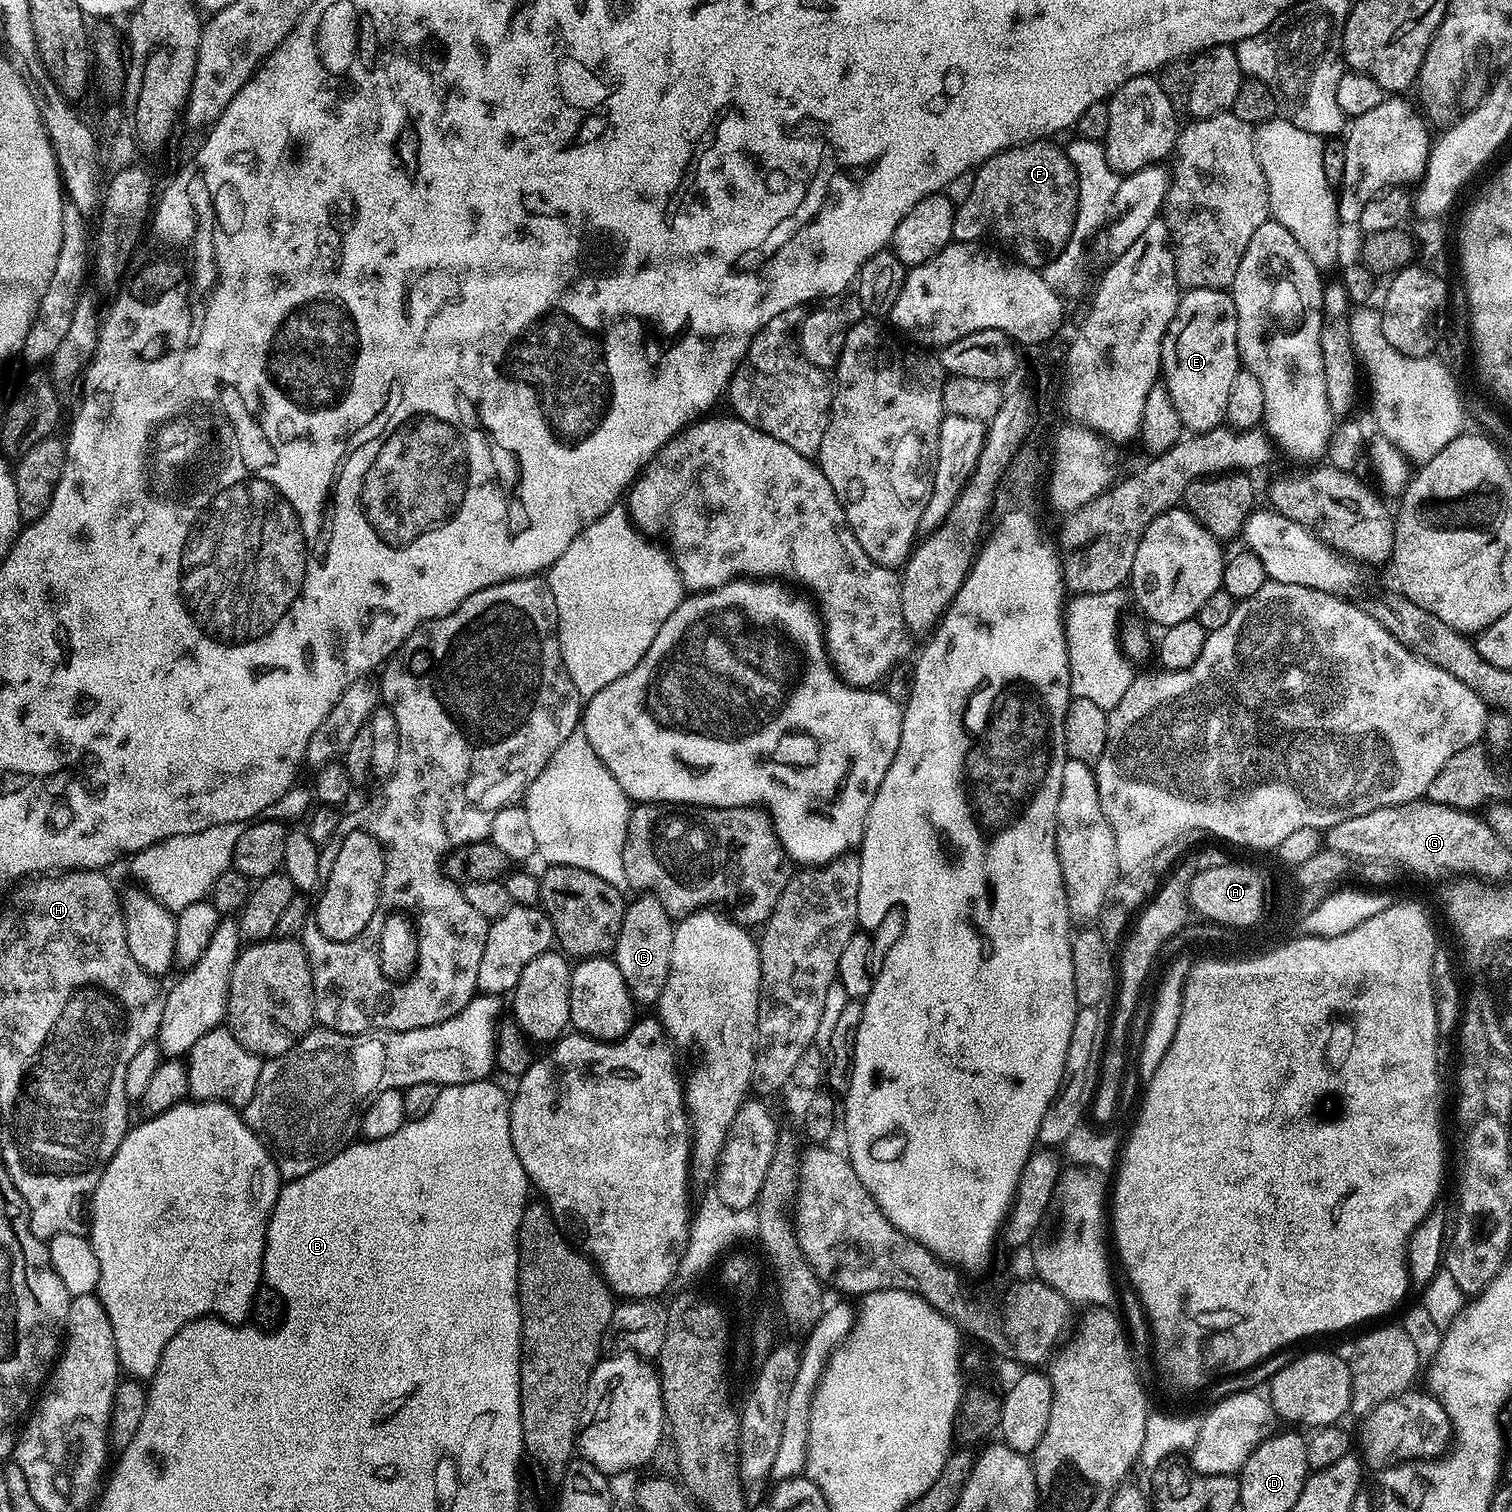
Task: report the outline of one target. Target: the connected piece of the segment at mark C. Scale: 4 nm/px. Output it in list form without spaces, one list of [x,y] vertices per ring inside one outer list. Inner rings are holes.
[[[640,894],[637,900],[627,905],[622,918],[621,932],[618,934],[614,949],[614,959],[618,970],[622,970],[622,978],[626,982],[628,992],[637,1005],[659,1005],[660,995],[666,986],[666,978],[670,974],[670,954],[672,953],[673,917],[653,896]]]

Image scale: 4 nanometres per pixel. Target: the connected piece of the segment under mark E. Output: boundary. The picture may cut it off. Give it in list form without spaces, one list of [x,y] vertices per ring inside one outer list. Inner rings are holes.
[[[1189,288],[1180,297],[1176,317],[1164,335],[1160,366],[1162,383],[1189,433],[1208,432],[1225,423],[1230,385],[1242,370],[1236,335],[1238,322],[1231,295],[1215,288]]]

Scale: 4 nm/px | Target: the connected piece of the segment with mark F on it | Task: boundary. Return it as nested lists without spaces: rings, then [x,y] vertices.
[[[1043,139],[1031,141],[1030,146],[1020,144],[1016,148],[1007,148],[1004,152],[997,152],[985,164],[975,169],[971,177],[972,189],[961,204],[959,201],[956,208],[953,241],[976,242],[984,238],[980,236],[993,236],[994,239],[1001,240],[1005,244],[1003,245],[1005,249],[1013,248],[1013,255],[1021,263],[1037,270],[1044,267],[1040,260],[1045,264],[1055,260],[1052,252],[1057,252],[1060,256],[1064,250],[1060,244],[1064,247],[1068,244],[1065,240],[1060,240],[1060,232],[1064,232],[1064,236],[1071,237],[1073,226],[1076,224],[1078,178],[1067,151],[1052,143],[1056,142]]]

